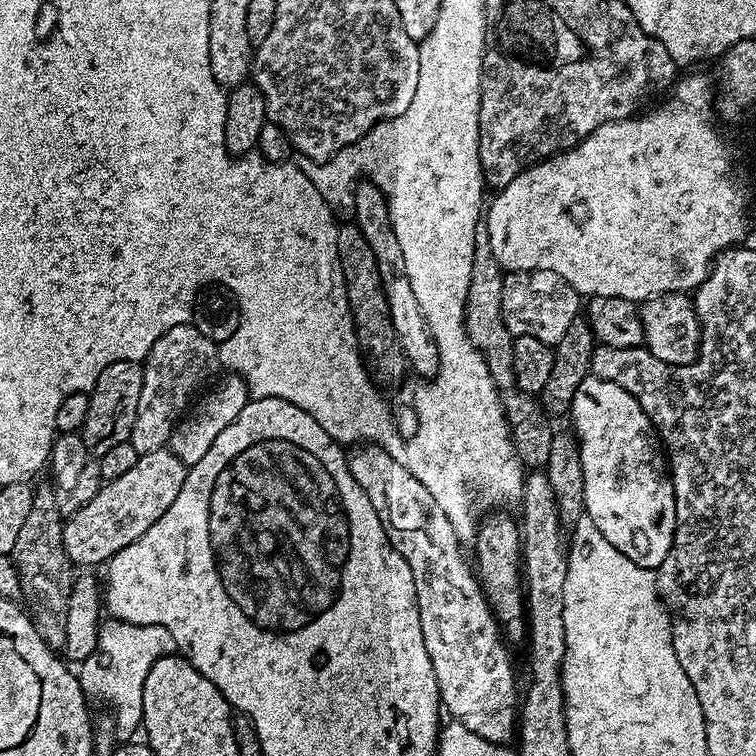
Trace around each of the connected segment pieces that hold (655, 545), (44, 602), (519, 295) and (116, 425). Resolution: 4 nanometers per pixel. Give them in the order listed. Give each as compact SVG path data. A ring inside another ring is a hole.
M589 374L588 377L580 383L572 399L570 424L575 431L576 439L580 441L582 474L586 478L586 494L584 495L585 513L592 519L594 526L598 526L598 530L602 530L602 534L606 534L606 542L610 542L610 546L614 546L622 554L626 554L626 558L630 558L630 562L634 562L643 568L659 569L660 564L666 558L666 554L672 545L672 535L676 533L676 495L672 489L672 478L670 469L666 463L665 453L662 451L658 433L656 429L652 427L650 418L642 410L642 406L638 406L638 402L635 398L626 390L622 390L622 386L618 386L614 382L606 382L602 378Z
M44 482L41 488L37 487L33 491L30 514L14 542L10 559L16 565L16 573L20 575L23 603L30 609L32 625L38 630L42 642L46 642L46 646L53 650L63 649L66 643L66 614L74 583L74 565L64 549L64 520L58 510L58 502L54 502L51 483Z
M530 270L529 272L510 272L505 275L502 286L502 318L510 330L510 334L538 338L538 342L546 342L555 346L562 342L570 322L582 312L580 293L566 282L554 270Z
M134 360L110 362L102 374L98 374L96 384L88 397L90 410L86 422L80 428L80 437L96 457L106 454L118 442L129 442L134 427L134 418L138 413L138 398L141 397L143 380L143 363Z

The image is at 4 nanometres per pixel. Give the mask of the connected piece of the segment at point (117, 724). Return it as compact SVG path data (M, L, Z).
M115 618L101 623L96 648L79 665L78 675L80 689L89 697L97 696L112 711L110 719L117 737L132 738L135 732L141 731L144 723L142 686L146 686L146 674L150 674L150 666L154 666L158 658L175 652L176 643L170 630L157 624L131 624Z

